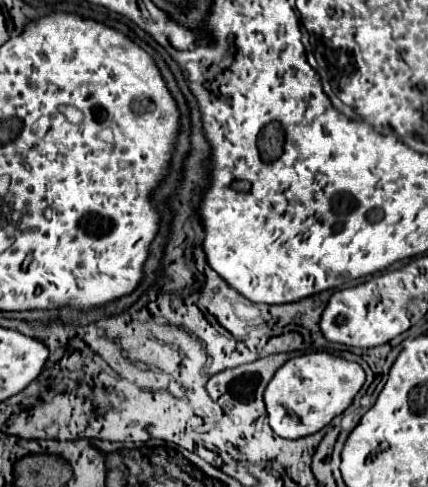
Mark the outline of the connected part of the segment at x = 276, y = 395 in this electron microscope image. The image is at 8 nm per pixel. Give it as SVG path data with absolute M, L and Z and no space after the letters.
M306 353L288 359L264 389L264 405L272 431L284 439L300 439L320 431L348 409L364 379L364 369L358 363L332 353Z

